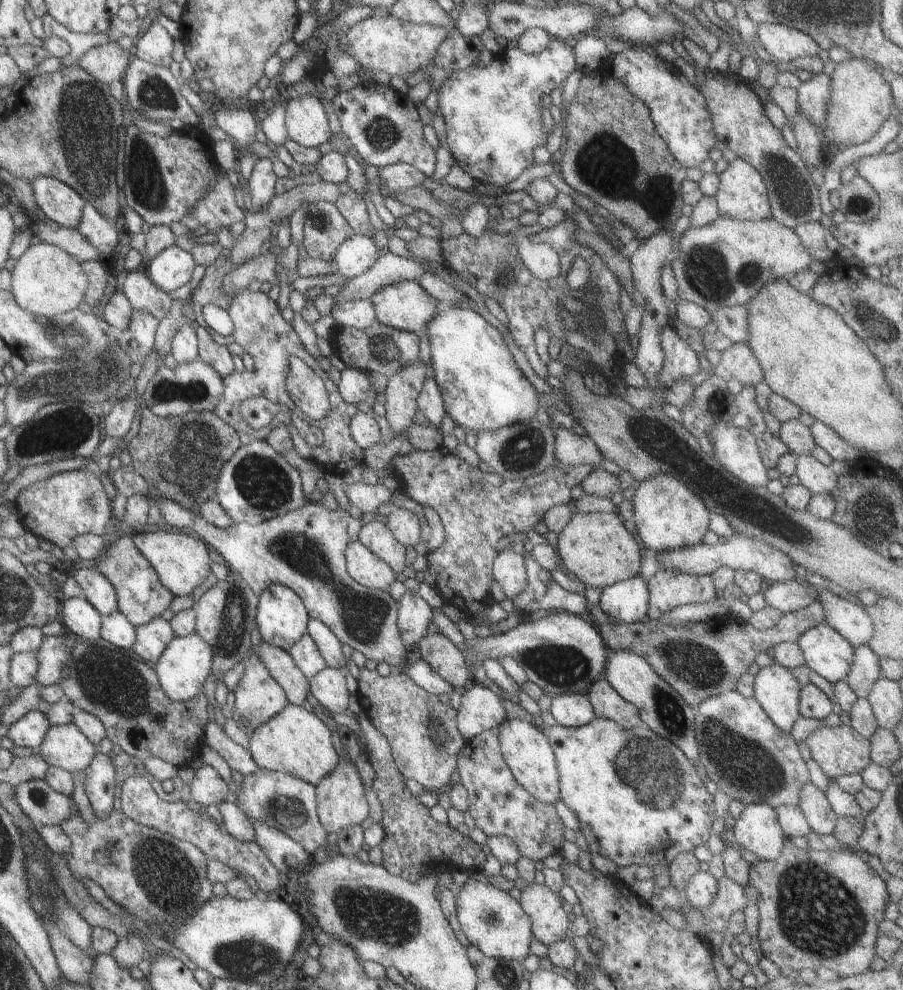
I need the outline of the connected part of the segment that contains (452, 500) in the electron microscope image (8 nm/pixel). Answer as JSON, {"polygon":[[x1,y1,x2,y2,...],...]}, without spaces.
{"polygon":[[435,449,432,451,414,450,410,454,395,455,392,458,392,474,398,482,398,488,417,501,422,507,429,506,437,512,444,528,444,538,439,547,426,553,426,562,430,565,429,573,434,578,435,591,445,602,457,606,466,616,476,617,482,621,482,611,491,604,488,592,488,584,492,578,490,575,493,559,497,556,495,542,507,534,513,532,525,532,532,528,533,524,542,520,542,516,555,505,571,504,572,498,569,490,575,484,587,476,593,469,591,465,577,465,570,467,561,465,555,468,547,467,541,474,523,480,511,480,499,476,497,473,485,473,467,464,463,459,453,456,448,452]]}

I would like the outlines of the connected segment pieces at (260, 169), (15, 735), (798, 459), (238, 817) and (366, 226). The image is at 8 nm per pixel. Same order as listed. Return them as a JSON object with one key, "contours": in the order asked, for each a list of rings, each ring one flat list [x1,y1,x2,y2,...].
{"contours":[[[255,158,253,168,248,178,248,191,250,202,255,210,263,210,272,199,275,174,271,169,271,161,268,158]],[[36,708,30,709,8,726,7,738,13,745,33,749,41,744,49,727,50,724,43,713]],[[809,455,795,456,795,476,798,484,811,494,827,493,836,485,838,476,829,465,821,464]],[[229,800,221,801,213,812,223,823,226,832,233,838,243,842,254,842,254,830,251,821,235,803,229,802]],[[350,189,346,193,337,195,333,204,355,235,374,236,375,230,367,218,365,201,360,197,359,193]]]}

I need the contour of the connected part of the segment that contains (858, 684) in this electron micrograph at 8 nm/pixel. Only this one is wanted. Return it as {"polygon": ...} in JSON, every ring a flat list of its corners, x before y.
{"polygon":[[867,645,854,648,850,671,844,678,857,699,865,699,871,685,880,677,878,656]]}

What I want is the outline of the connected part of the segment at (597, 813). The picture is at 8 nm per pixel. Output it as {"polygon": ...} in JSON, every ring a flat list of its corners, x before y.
{"polygon":[[593,717,584,725,546,726,544,735,551,745,557,771,558,798,575,814,590,854,609,858,618,867,636,864,667,866,679,853,706,843,716,817,712,795,704,787,700,764,691,764,681,750,641,724,626,729,614,720]]}

